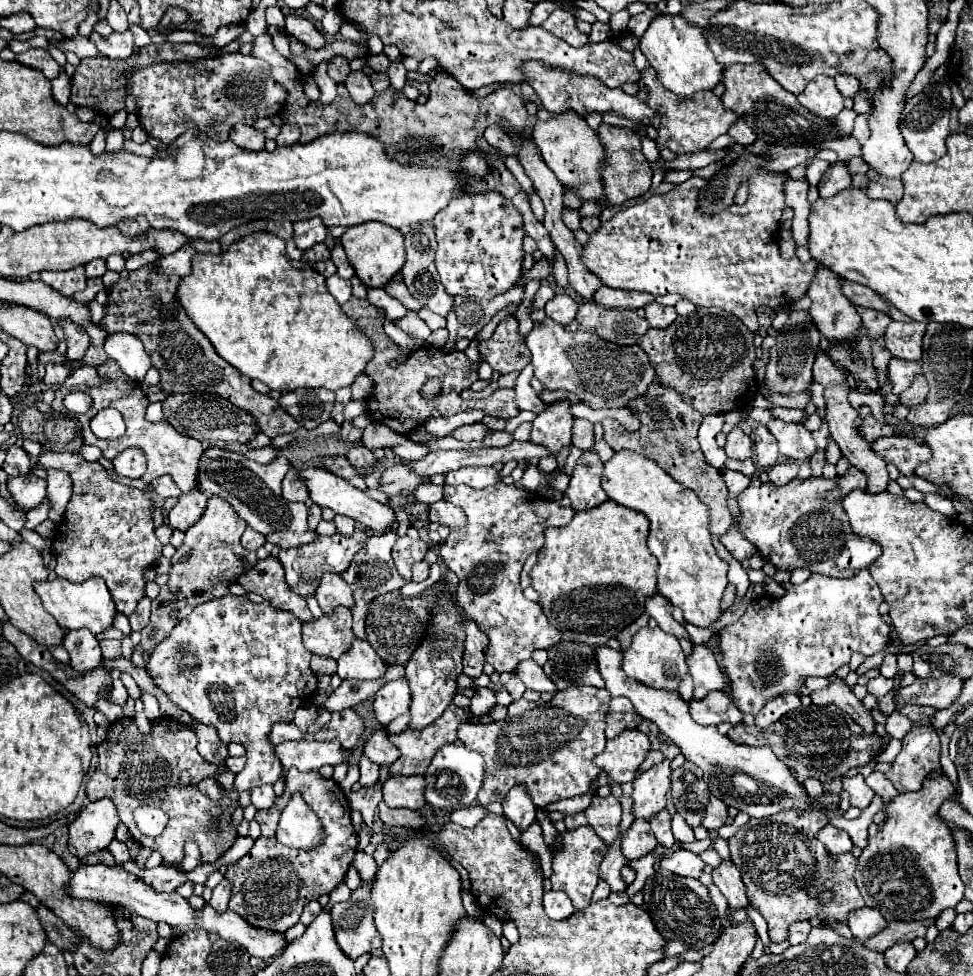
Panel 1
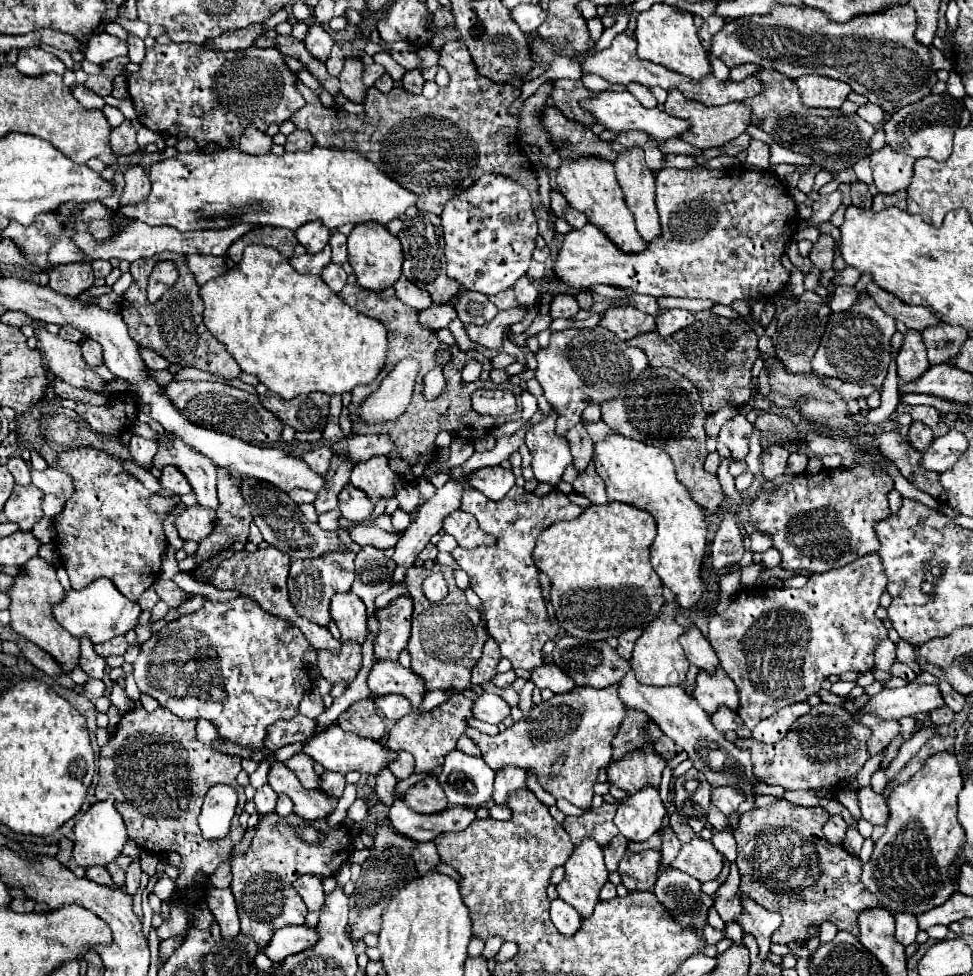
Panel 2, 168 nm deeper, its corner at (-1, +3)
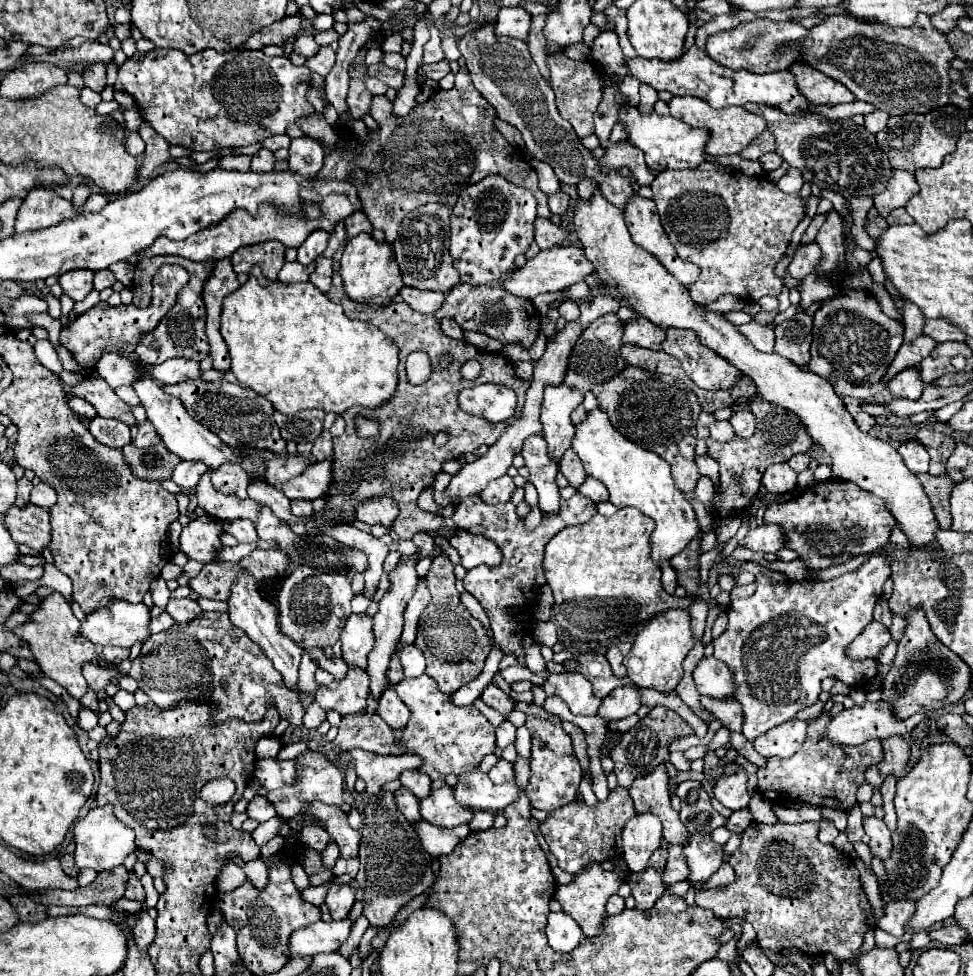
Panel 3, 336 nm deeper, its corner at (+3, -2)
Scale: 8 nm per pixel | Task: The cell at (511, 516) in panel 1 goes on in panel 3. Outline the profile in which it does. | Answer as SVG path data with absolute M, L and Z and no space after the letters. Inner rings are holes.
M575 492L569 500L561 500L561 508L557 514L543 514L541 524L535 530L525 528L525 518L519 518L515 512L515 504L497 504L489 506L479 496L471 496L469 500L463 500L455 512L453 522L459 522L459 526L465 526L473 534L481 534L495 542L499 550L503 552L503 562L497 568L491 566L477 566L469 570L463 578L465 590L473 594L483 610L489 616L491 632L493 632L493 644L507 656L515 654L517 664L525 664L525 646L523 638L531 634L531 618L529 610L533 600L537 598L537 590L545 584L543 576L543 550L545 544L563 528L587 522L595 514L595 502Z

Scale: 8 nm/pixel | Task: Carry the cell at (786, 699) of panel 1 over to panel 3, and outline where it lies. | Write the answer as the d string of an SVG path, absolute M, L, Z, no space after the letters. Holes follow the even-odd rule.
M791 718L783 724L779 724L777 728L771 728L769 732L761 734L753 742L755 750L765 758L769 758L769 756L789 758L801 748L801 744L805 740L805 728L807 728L805 720Z

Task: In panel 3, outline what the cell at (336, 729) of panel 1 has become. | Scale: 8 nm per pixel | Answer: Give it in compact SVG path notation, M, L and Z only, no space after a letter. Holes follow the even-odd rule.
M369 712L343 716L339 734L333 740L333 744L339 750L363 748L375 754L403 754L405 752L405 748L397 744L393 730L379 718L379 714L369 714Z

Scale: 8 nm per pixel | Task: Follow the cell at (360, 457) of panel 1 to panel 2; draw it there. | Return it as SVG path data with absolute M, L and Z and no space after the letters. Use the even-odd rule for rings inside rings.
M373 457L365 463L357 463L351 473L351 485L365 491L375 505L381 497L395 497L395 473L391 471L387 457Z

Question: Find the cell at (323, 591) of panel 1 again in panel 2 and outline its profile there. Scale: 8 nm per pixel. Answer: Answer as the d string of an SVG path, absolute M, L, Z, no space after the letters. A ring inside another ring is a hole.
M337 593L331 601L331 617L341 631L341 641L357 641L363 645L367 639L367 607L355 593Z

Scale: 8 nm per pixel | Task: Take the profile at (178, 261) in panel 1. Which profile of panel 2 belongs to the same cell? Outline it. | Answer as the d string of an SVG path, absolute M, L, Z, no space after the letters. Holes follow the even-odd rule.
M189 255L187 265L195 275L195 281L199 285L205 285L209 279L215 279L217 275L223 275L227 269L227 255L213 257L213 255Z

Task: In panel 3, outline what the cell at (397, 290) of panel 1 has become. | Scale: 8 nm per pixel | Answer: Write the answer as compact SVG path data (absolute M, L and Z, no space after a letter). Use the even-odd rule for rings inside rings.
M403 286L399 296L403 298L405 304L409 304L413 310L417 310L421 314L433 314L445 300L445 296L441 296L439 292L417 290L417 288L409 288L409 286Z

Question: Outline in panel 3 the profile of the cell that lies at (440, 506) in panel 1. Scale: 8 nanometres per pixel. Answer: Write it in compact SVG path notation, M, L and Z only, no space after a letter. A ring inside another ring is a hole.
M457 528L451 534L449 542L459 552L461 564L465 566L465 570L471 570L479 564L489 564L489 566L501 564L501 550L497 548L497 544L493 544L493 540L485 536L477 536Z

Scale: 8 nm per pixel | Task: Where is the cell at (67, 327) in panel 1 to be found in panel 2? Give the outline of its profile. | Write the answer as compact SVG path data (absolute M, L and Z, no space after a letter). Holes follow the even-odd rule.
M87 339L81 343L81 349L83 349L83 357L85 357L87 365L91 365L91 367L103 365L103 351L101 351L101 345L97 341Z

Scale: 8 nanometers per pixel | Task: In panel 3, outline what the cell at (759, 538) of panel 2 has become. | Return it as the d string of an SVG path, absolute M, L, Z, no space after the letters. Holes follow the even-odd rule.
M761 524L751 530L739 546L747 546L753 552L777 552L783 548L783 532L777 524Z

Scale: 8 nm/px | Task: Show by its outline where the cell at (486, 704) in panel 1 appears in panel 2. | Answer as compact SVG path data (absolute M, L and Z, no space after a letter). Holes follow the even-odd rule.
M483 693L483 695L479 695L477 701L475 701L473 715L475 715L475 719L479 719L479 721L499 725L499 723L503 723L503 721L511 715L511 707L509 707L507 701L501 699L499 695Z

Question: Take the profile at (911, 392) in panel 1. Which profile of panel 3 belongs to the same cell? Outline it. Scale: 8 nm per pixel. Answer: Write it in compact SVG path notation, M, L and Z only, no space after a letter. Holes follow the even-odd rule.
M925 426L919 428L917 440L927 448L927 452L931 456L929 474L933 474L933 476L945 474L945 460L949 458L949 452L953 452L955 440L951 436L947 436L947 434L933 432L933 430L925 428Z

